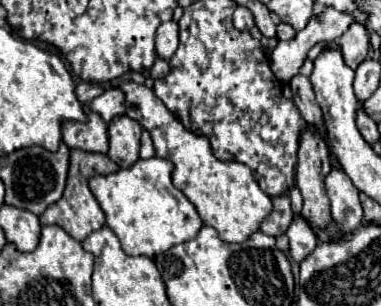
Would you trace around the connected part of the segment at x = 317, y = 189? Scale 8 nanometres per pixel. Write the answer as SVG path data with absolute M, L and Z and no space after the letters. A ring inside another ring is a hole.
M307 127L305 133L301 135L299 161L297 161L297 169L295 169L295 179L297 179L297 187L301 189L301 195L303 195L301 217L307 219L313 229L327 229L327 227L331 225L329 197L327 197L327 191L325 191L325 177L327 177L329 171L331 171L329 145L327 145L327 141L321 139L311 127Z

